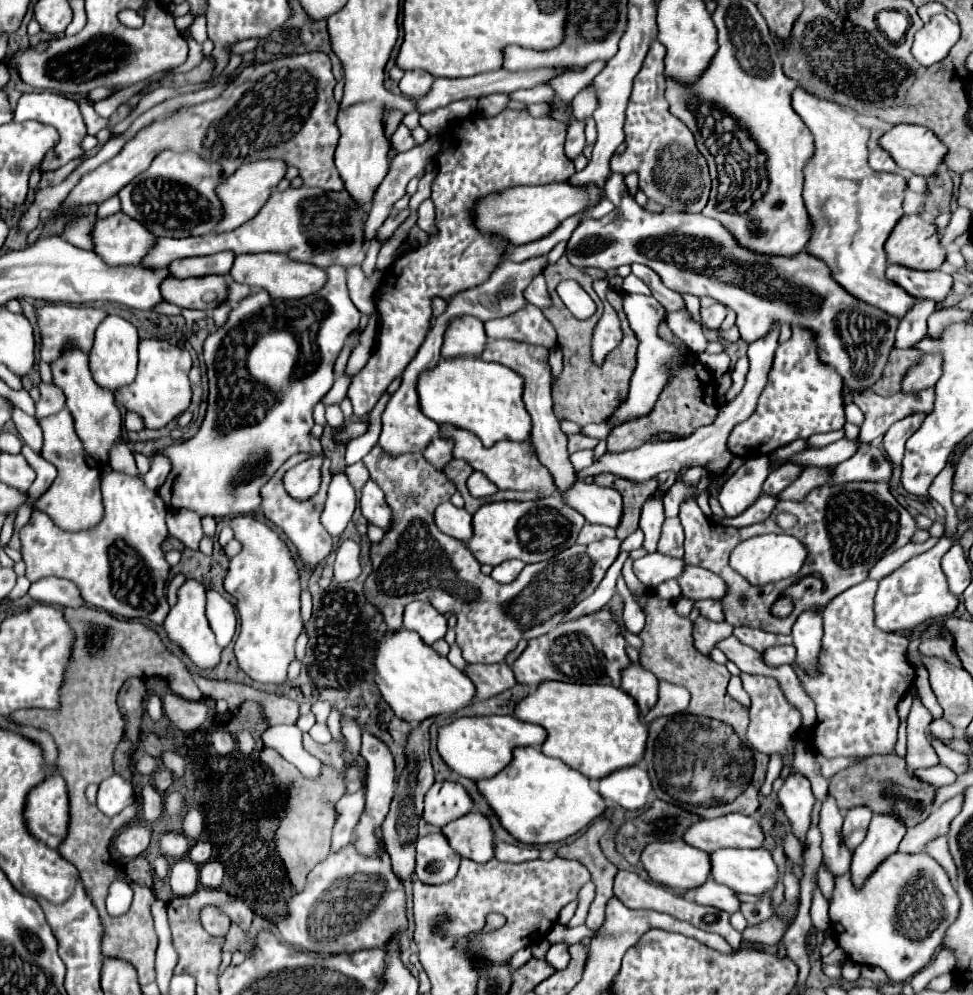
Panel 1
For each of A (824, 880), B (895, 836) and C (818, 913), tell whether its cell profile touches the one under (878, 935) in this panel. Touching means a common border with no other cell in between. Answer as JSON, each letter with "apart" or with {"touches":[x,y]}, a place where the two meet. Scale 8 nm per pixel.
{"A":{"touches":[833,887]},"B":{"touches":[871,873]},"C":{"touches":[827,913]}}

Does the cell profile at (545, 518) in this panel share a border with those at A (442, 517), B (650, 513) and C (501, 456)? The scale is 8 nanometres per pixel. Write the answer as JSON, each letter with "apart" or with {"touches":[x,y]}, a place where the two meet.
{"A":{"touches":[472,529]},"B":"apart","C":{"touches":[547,496]}}

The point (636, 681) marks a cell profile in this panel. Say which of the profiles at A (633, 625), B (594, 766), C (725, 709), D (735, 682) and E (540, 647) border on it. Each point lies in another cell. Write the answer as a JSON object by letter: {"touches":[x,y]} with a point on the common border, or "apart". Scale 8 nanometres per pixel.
{"A":"apart","B":{"touches":[633,700]},"C":{"touches":[648,670]},"D":"apart","E":{"touches":[621,673]}}

